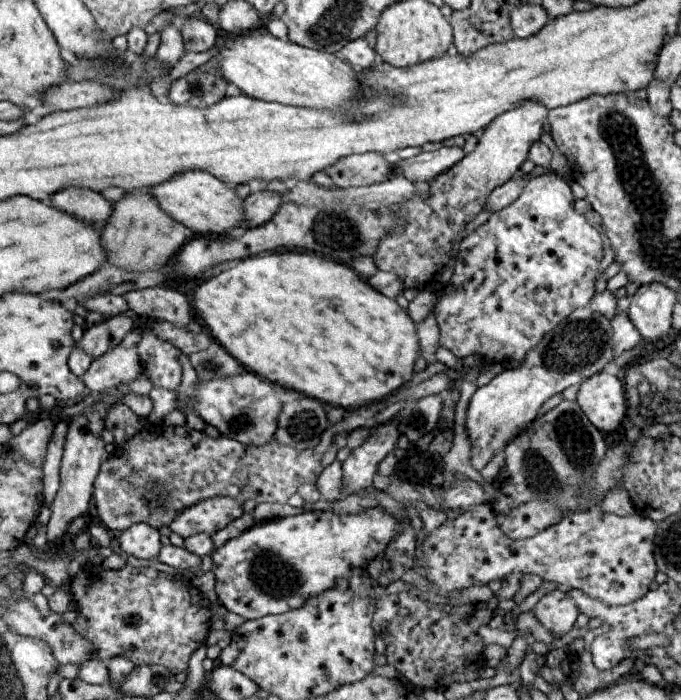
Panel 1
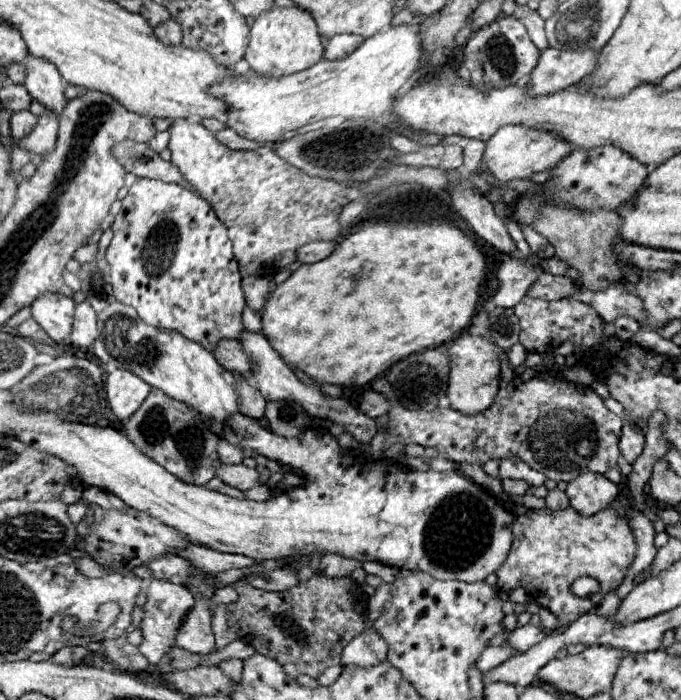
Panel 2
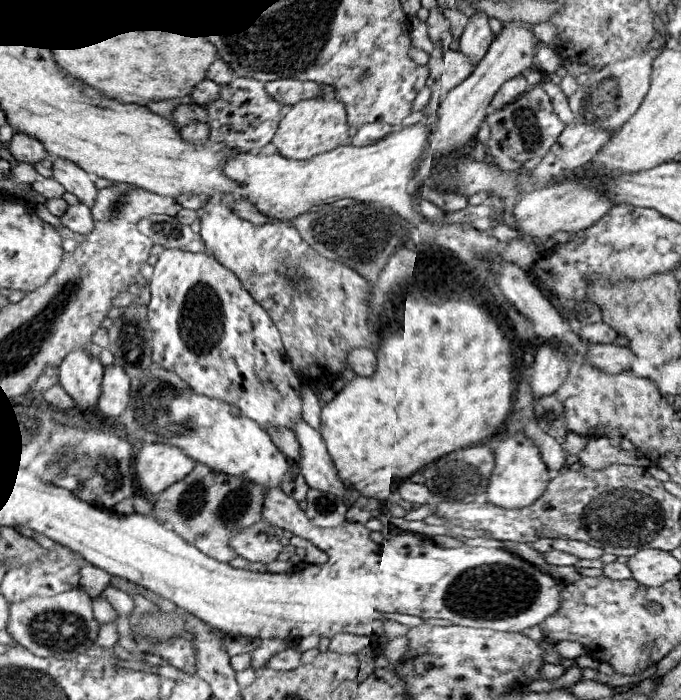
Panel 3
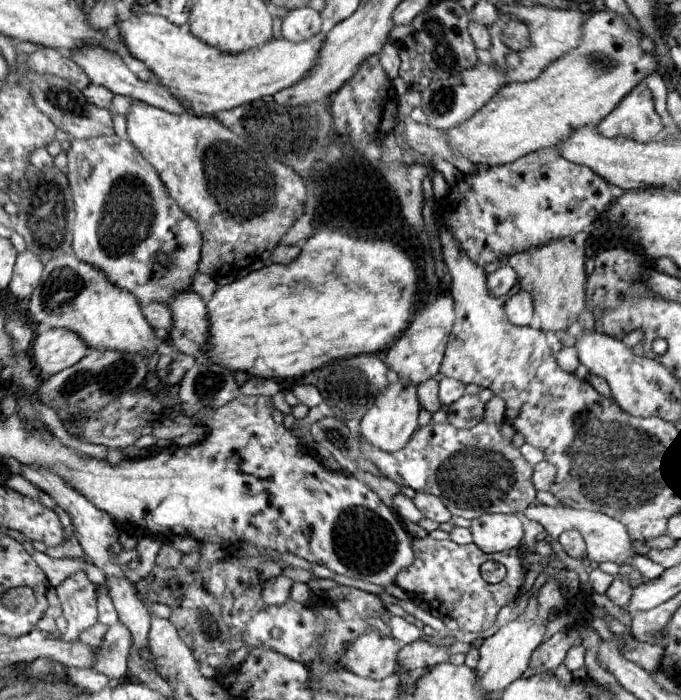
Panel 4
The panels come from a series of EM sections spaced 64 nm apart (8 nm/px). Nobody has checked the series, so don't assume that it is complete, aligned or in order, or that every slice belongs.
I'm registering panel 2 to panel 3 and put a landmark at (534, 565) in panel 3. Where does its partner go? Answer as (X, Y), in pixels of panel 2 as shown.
(490, 493)

